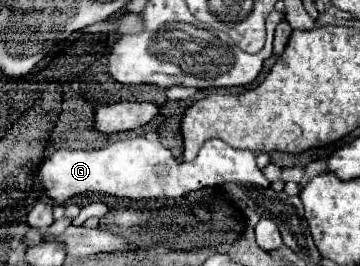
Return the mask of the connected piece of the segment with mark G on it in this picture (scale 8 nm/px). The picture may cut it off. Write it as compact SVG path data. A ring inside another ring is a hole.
M129 138L129 140L117 140L113 144L107 144L99 150L55 150L39 168L37 172L39 182L45 188L45 194L55 200L55 204L65 204L71 196L83 194L83 192L105 192L111 196L121 198L177 198L183 194L189 194L193 190L201 190L205 186L221 186L227 182L235 184L257 184L257 186L269 186L269 180L263 176L263 172L257 166L257 154L251 150L235 150L229 148L221 140L209 140L199 150L197 158L191 162L181 162L173 156L169 148L165 148L161 142L151 142L147 138Z

